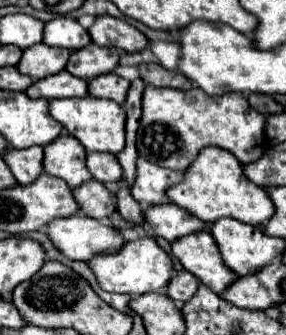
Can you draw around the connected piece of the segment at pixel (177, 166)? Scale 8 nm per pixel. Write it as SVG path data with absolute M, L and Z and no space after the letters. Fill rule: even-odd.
M147 86L143 94L143 118L137 132L137 152L141 158L171 170L187 170L199 150L219 146L237 156L241 164L255 162L265 152L265 116L249 106L243 94L209 98L201 88L169 90ZM213 104L219 110L207 112Z

